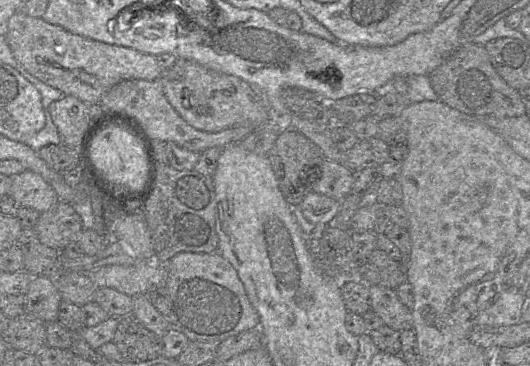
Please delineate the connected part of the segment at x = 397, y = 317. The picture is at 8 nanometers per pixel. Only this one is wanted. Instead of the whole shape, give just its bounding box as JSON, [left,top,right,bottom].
[369,286,412,331]

